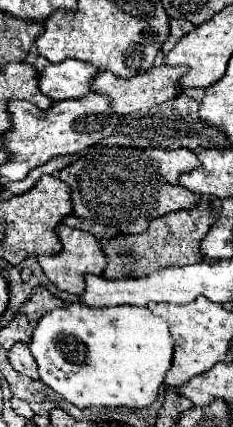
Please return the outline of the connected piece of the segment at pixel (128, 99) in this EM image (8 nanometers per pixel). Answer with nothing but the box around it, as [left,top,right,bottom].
[90,66,186,114]

